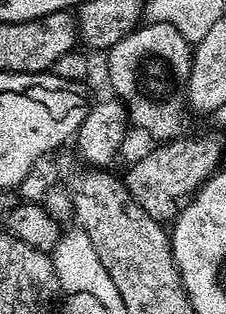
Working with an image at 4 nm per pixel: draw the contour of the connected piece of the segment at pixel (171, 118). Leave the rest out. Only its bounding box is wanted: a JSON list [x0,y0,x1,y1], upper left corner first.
[108,22,192,141]

